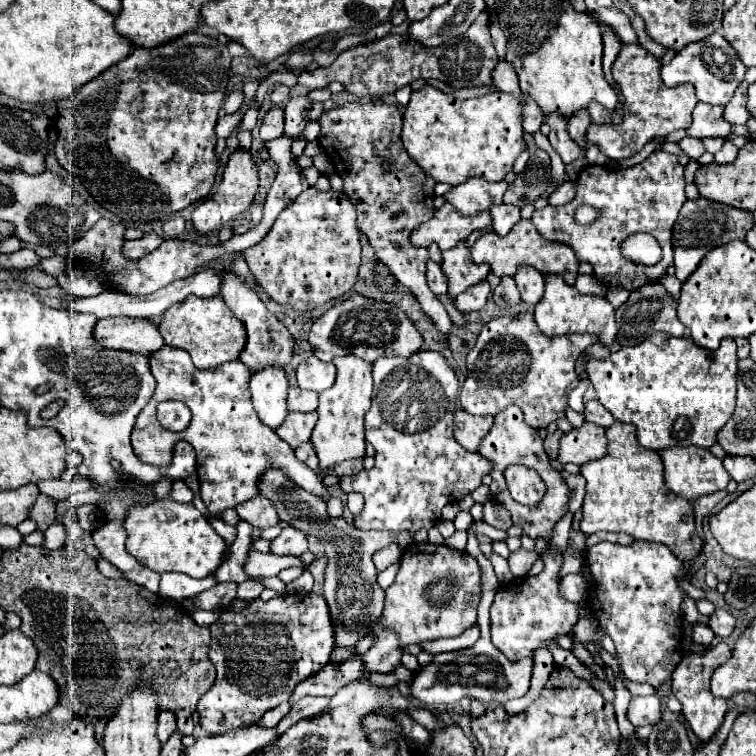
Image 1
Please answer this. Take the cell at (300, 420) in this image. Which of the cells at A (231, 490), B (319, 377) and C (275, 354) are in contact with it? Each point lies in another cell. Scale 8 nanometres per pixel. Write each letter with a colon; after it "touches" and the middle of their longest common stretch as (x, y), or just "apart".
A: touches (283, 440)
B: apart
C: apart

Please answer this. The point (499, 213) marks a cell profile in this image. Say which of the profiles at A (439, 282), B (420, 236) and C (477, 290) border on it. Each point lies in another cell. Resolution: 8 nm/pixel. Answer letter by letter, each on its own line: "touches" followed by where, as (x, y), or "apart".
A: apart
B: touches (490, 218)
C: apart

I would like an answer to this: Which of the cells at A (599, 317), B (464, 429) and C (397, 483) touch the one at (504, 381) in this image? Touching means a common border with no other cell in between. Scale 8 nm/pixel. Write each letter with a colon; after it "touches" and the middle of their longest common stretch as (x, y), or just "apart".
A: touches (563, 334)
B: touches (475, 414)
C: touches (458, 396)

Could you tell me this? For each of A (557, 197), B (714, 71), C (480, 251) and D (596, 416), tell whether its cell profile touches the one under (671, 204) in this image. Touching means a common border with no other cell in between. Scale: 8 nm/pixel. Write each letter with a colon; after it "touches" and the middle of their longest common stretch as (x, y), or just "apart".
A: touches (569, 200)
B: apart
C: touches (554, 241)
D: apart

